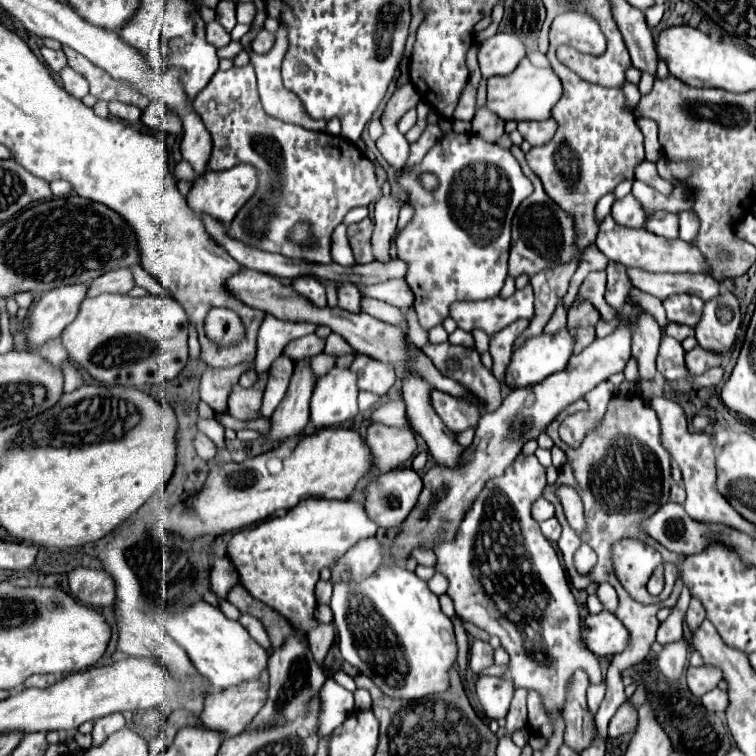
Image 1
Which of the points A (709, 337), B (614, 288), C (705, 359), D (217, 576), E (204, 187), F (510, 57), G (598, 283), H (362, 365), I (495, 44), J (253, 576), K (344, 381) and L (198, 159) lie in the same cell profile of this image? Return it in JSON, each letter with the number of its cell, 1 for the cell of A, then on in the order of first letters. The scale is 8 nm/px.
{"A":1,"B":2,"C":3,"D":4,"E":5,"F":6,"G":7,"H":8,"I":6,"J":9,"K":10,"L":11}

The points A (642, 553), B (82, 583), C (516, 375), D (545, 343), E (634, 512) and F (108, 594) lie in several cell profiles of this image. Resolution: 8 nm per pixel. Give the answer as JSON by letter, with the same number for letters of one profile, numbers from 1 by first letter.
{"A":1,"B":2,"C":3,"D":3,"E":4,"F":2}

